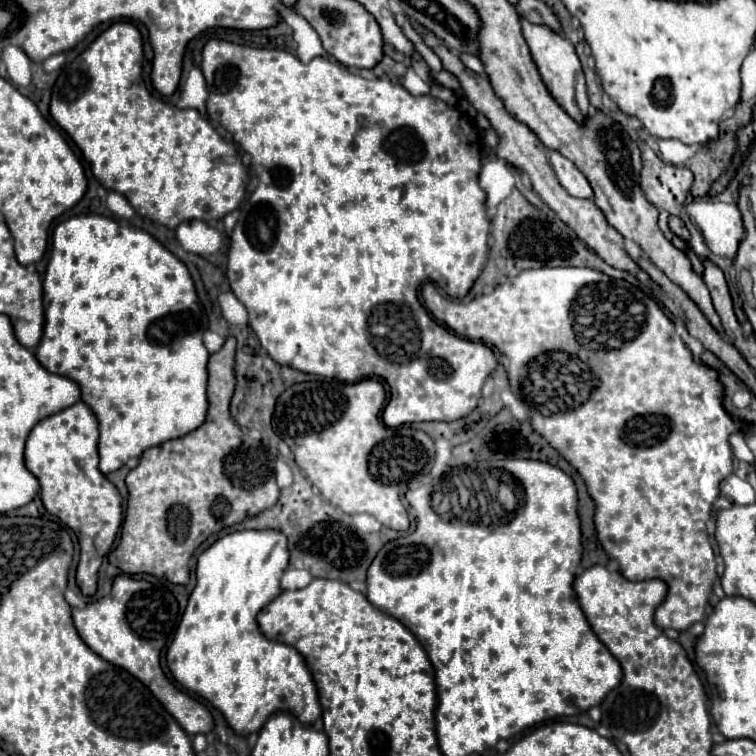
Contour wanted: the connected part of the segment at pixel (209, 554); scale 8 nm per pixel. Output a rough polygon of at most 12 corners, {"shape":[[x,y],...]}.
{"shape":[[238,530],[198,556],[166,652],[238,734],[322,714],[304,656],[256,614],[288,538]]}

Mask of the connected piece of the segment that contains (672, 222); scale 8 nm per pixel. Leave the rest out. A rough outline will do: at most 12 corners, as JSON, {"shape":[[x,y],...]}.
{"shape":[[670,216],[668,226],[675,236],[686,241],[689,231],[680,218]]}

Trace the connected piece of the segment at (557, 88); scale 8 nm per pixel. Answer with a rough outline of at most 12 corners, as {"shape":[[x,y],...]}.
{"shape":[[520,18],[538,72],[576,120],[588,116],[574,46],[548,26]]}

